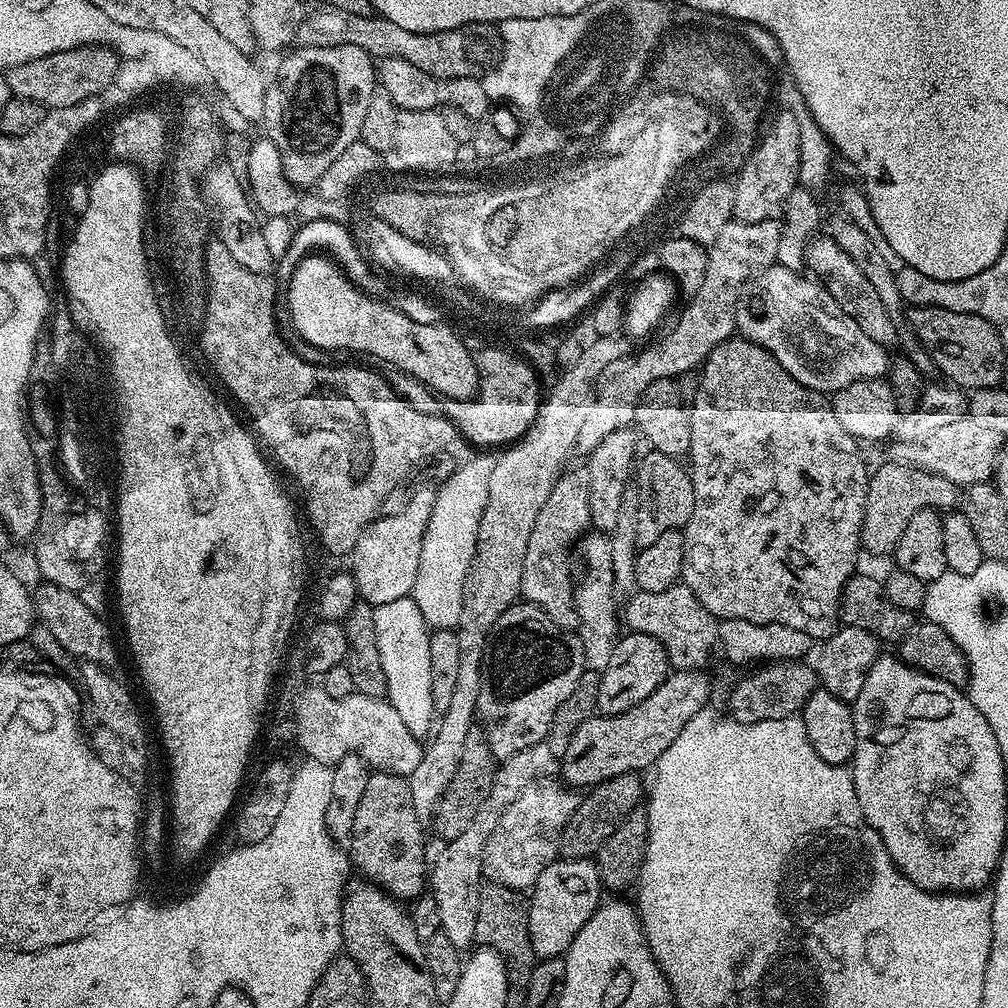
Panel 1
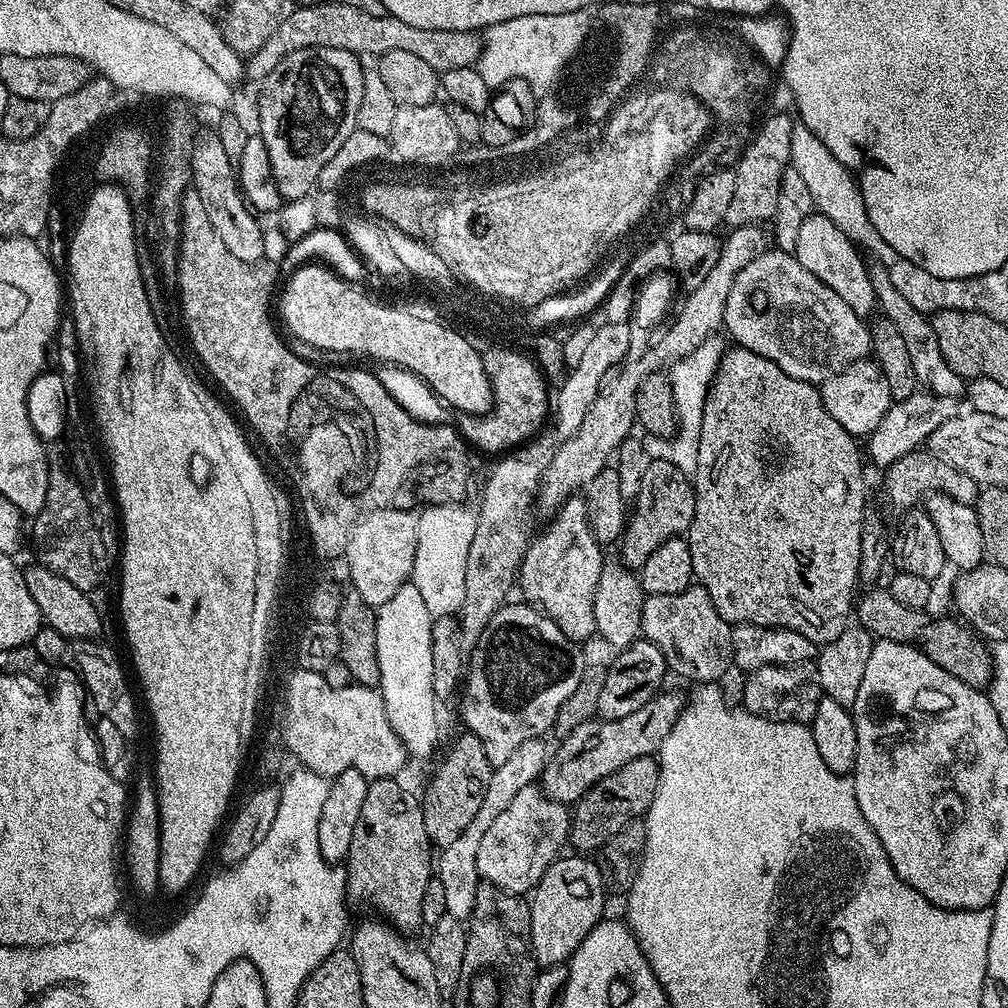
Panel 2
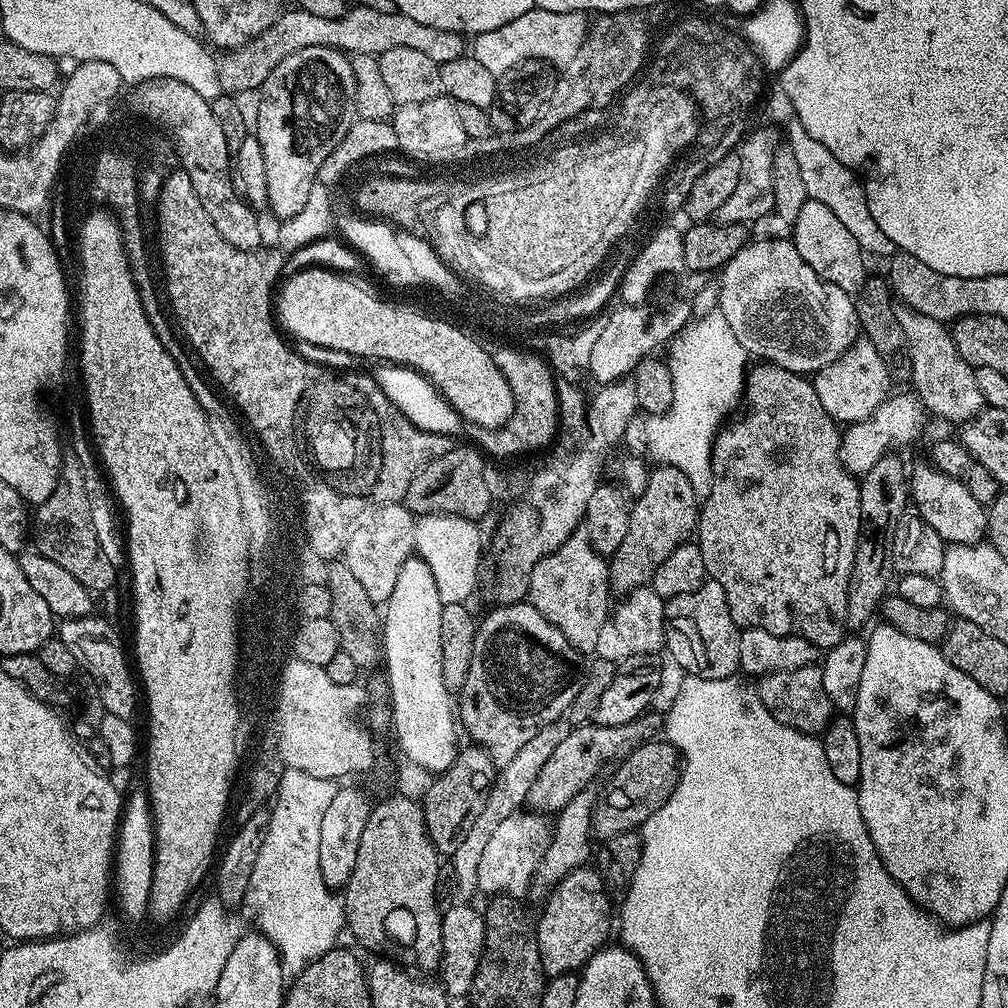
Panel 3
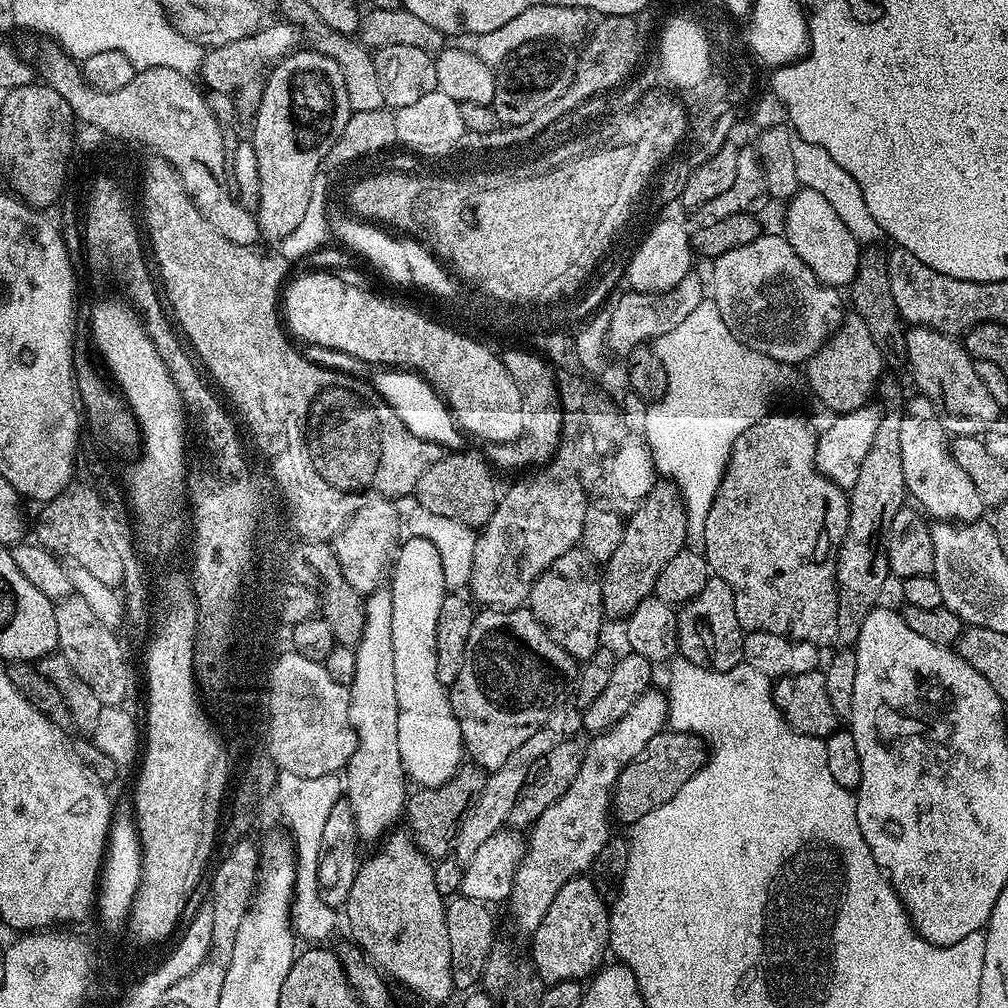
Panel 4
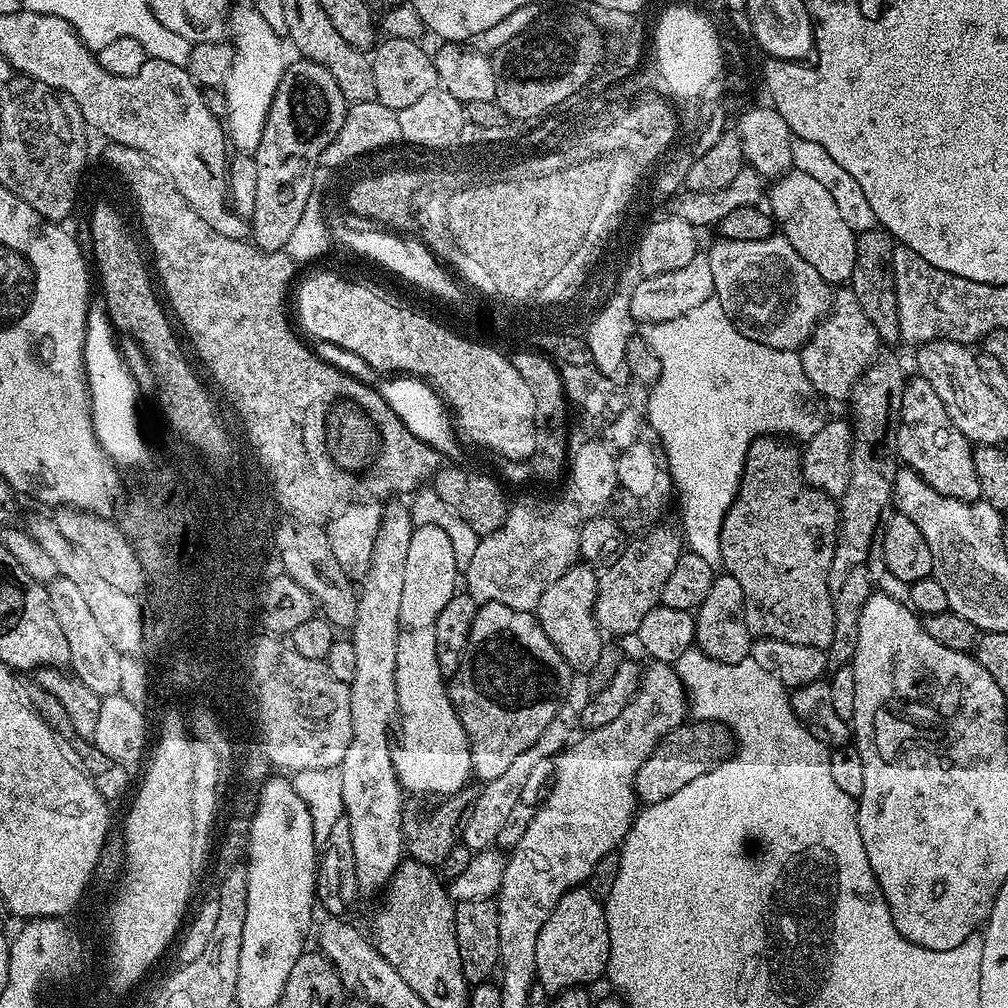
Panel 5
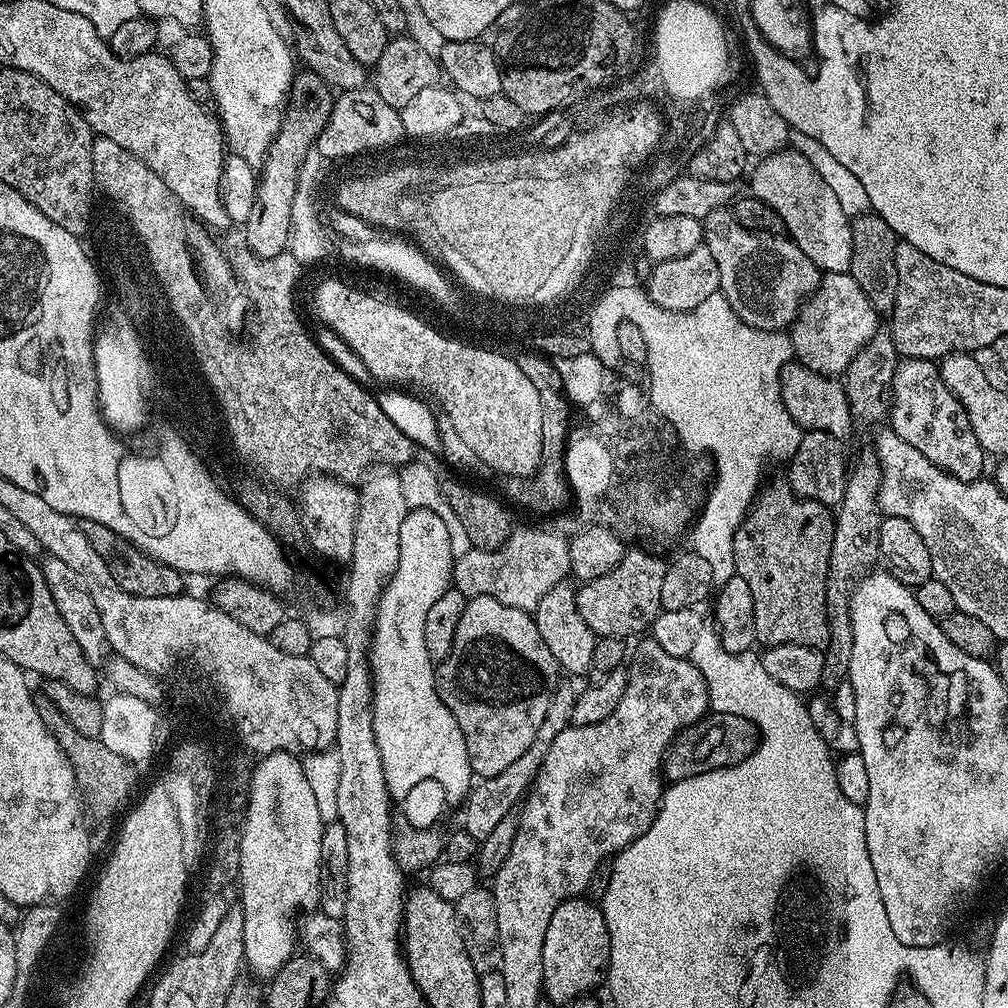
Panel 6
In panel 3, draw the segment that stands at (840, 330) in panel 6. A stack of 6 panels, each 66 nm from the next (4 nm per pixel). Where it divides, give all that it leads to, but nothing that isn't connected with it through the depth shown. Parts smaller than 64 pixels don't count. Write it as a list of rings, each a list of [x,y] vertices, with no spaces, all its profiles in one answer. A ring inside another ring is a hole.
[[[858,338],[830,366],[826,366],[821,372],[815,373],[812,385],[818,394],[818,402],[822,402],[822,410],[830,414],[830,418],[835,420],[837,425],[847,426],[857,424],[863,420],[868,420],[882,406],[882,402],[887,400],[890,389],[894,382],[890,374],[886,374],[886,365],[882,363],[882,354],[874,350],[874,342]]]

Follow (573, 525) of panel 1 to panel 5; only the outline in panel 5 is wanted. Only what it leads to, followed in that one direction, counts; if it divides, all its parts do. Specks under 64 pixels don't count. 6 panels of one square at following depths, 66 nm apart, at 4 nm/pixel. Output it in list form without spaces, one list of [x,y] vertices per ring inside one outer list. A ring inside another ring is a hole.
[[[577,562],[562,574],[562,578],[558,578],[558,582],[550,582],[550,586],[546,586],[546,594],[538,598],[538,606],[534,609],[536,620],[542,630],[546,630],[546,638],[554,642],[554,650],[562,654],[573,673],[592,672],[606,643],[594,614],[597,579],[597,573],[587,563]]]

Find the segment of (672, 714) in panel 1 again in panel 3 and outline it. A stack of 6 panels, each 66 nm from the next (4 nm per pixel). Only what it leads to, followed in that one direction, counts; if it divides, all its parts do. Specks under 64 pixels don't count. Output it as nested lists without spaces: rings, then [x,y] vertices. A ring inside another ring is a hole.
[[[645,714],[640,719],[623,724],[622,726],[602,726],[595,722],[589,722],[573,727],[558,742],[554,754],[546,758],[542,770],[534,778],[530,786],[530,792],[526,801],[527,807],[531,811],[541,814],[555,814],[567,806],[567,804],[582,791],[589,787],[588,783],[599,774],[600,767],[607,760],[615,761],[623,757],[633,746],[641,741],[651,740],[661,731],[662,720],[653,714]]]

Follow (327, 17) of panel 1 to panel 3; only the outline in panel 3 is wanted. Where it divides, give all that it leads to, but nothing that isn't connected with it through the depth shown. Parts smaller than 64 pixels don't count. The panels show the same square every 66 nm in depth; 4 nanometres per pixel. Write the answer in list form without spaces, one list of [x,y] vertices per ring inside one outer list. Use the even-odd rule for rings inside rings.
[[[353,6],[345,10],[338,18],[318,18],[318,14],[310,14],[297,7],[293,7],[291,11],[281,11],[276,21],[266,30],[262,30],[258,38],[254,38],[248,44],[243,44],[241,48],[225,51],[219,57],[216,70],[221,93],[255,93],[266,82],[274,66],[278,66],[278,62],[310,46],[326,46],[337,48],[339,52],[352,56],[375,56],[377,58],[386,50],[395,50],[397,46],[407,46],[410,50],[419,50],[420,53],[428,55],[438,65],[454,62],[454,58],[465,55],[466,52],[466,40],[461,33],[438,30],[438,26],[422,26],[422,22],[414,22],[414,18],[406,18],[406,14],[397,11],[379,12]]]

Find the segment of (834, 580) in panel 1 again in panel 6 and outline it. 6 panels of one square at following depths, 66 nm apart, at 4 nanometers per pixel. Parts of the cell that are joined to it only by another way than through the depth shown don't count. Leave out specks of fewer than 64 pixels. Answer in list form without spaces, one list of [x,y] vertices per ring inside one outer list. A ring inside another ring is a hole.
[[[787,482],[765,483],[756,493],[751,508],[734,534],[734,566],[736,575],[746,578],[754,598],[754,630],[761,645],[773,648],[783,644],[810,646],[823,650],[830,638],[826,618],[826,586],[828,563],[834,542],[834,512],[817,500],[796,496]]]

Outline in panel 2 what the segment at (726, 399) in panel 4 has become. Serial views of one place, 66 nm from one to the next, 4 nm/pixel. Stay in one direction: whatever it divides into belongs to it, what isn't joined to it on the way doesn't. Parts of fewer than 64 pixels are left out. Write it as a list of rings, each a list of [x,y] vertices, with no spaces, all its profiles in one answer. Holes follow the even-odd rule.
[[[713,334],[692,351],[689,356],[683,356],[679,362],[672,365],[670,379],[674,390],[674,406],[676,407],[675,433],[667,438],[662,436],[648,436],[643,441],[646,451],[654,460],[665,460],[678,470],[692,474],[696,471],[698,462],[698,437],[702,426],[702,410],[708,397],[708,391],[712,385],[712,379],[716,377],[716,371],[720,360],[724,357],[726,344],[720,341],[719,335]]]

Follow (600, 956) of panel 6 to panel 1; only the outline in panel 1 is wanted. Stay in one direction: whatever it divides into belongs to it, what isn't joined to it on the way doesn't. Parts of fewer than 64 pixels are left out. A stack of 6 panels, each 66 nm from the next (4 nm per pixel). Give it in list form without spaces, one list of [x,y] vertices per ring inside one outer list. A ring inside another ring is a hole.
[[[595,859],[553,860],[542,874],[538,874],[536,883],[530,889],[528,905],[528,929],[530,942],[537,957],[564,956],[568,947],[574,942],[578,930],[586,926],[589,918],[596,913],[602,903],[602,885],[600,871],[596,868]]]

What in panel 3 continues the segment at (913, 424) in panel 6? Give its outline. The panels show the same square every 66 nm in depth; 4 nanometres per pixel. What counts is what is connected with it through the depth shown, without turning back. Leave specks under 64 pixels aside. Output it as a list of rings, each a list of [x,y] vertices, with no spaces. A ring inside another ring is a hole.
[[[935,466],[920,468],[910,476],[910,500],[915,511],[938,533],[945,545],[978,544],[988,535],[988,509],[970,494],[970,490],[960,480]]]

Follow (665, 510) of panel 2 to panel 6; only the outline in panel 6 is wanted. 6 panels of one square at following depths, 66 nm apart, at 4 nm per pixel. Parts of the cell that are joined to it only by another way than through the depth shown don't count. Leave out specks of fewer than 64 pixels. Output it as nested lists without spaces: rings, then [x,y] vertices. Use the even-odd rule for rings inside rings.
[[[632,546],[627,549],[622,558],[622,562],[618,562],[618,566],[614,566],[614,570],[610,570],[610,574],[602,574],[602,578],[594,578],[593,580],[583,581],[576,588],[576,605],[578,606],[578,614],[582,614],[582,622],[586,622],[586,626],[590,626],[590,630],[597,636],[609,636],[610,638],[618,638],[624,640],[628,636],[639,637],[641,634],[647,633],[651,629],[652,624],[660,615],[662,609],[662,581],[666,578],[666,570],[668,569],[665,557],[655,556],[652,552],[643,552],[643,547]]]

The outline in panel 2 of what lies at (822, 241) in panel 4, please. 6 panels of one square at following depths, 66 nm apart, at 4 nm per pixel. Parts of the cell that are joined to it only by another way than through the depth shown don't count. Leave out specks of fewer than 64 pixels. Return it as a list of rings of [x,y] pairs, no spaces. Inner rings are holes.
[[[817,212],[808,216],[798,232],[798,242],[795,243],[793,255],[796,255],[798,262],[801,262],[806,270],[814,274],[824,285],[830,286],[854,314],[862,318],[873,315],[871,312],[877,309],[878,301],[873,283],[870,282],[867,263],[865,259],[862,260],[863,255],[858,246],[846,238],[846,234],[843,234],[834,222]]]

